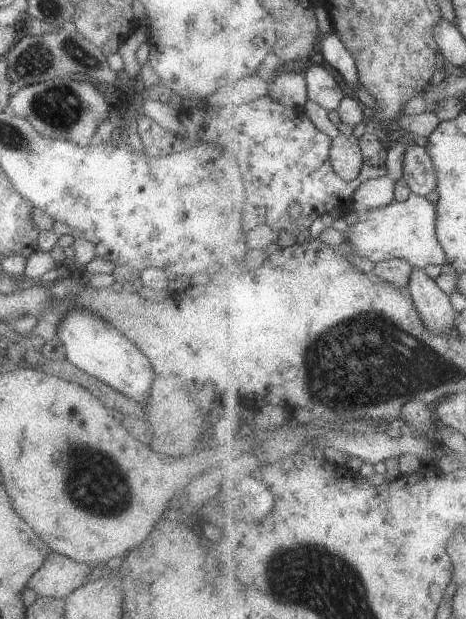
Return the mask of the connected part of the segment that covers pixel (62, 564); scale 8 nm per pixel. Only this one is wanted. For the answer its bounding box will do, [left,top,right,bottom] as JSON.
[27,551,91,599]

